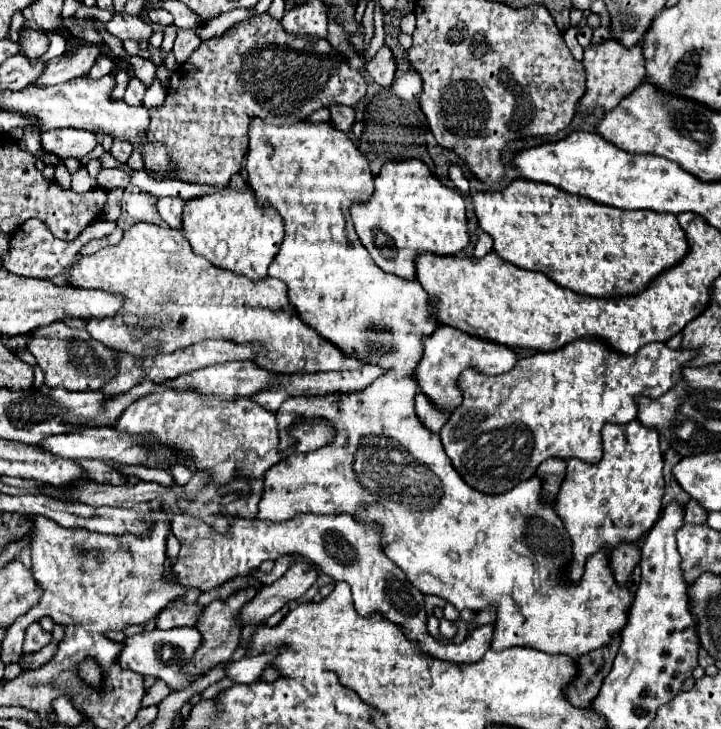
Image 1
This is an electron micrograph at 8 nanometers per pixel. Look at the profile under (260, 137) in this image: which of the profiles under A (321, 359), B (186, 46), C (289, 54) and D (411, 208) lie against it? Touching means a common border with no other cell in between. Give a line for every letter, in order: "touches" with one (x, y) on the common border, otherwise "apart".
A: touches (310, 325)
B: apart
C: touches (266, 124)
D: touches (365, 246)

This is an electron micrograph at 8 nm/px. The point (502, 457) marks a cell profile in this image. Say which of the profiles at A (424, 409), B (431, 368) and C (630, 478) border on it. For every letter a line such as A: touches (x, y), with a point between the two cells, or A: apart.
A: touches (445, 422)
B: touches (479, 373)
C: touches (600, 442)

